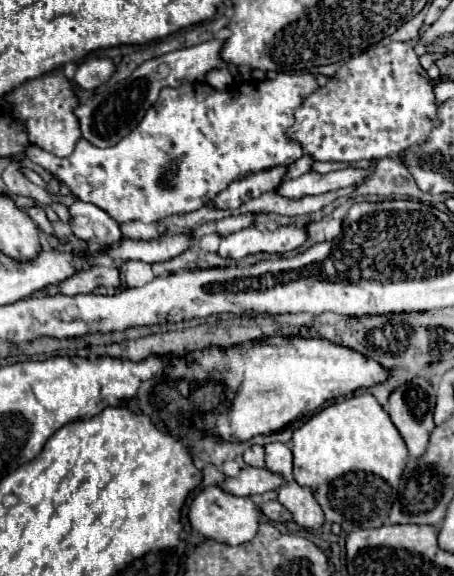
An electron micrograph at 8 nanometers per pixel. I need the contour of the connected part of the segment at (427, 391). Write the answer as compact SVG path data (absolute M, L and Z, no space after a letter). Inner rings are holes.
M414 378L412 382L402 384L398 390L394 390L394 392L390 394L386 412L388 412L388 416L392 418L394 426L398 428L400 436L404 438L404 442L406 442L406 446L408 446L408 452L410 452L410 458L420 458L420 456L426 452L430 434L432 434L432 430L436 428L436 424L434 424L434 420L432 420L434 404L436 404L436 392L434 392L432 384L430 384L428 380L424 380L424 378Z

